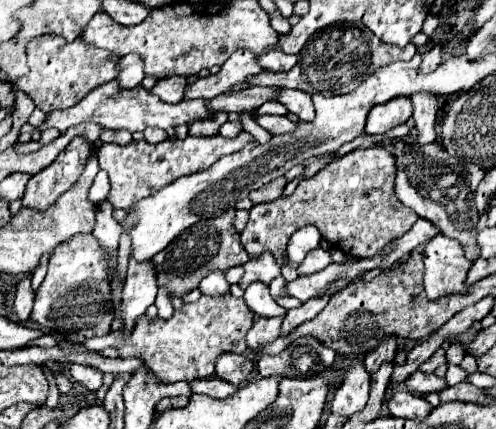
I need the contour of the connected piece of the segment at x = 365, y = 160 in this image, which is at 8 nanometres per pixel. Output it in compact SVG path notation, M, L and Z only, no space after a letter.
M383 146L355 148L353 152L333 158L315 176L303 180L291 196L281 196L273 202L255 204L251 208L249 222L241 232L241 244L249 256L259 256L261 252L273 252L279 265L289 265L295 269L299 264L285 258L285 248L291 234L307 224L321 228L321 234L331 246L353 258L375 256L387 242L403 236L417 222L417 214L405 208L393 192L395 160Z

